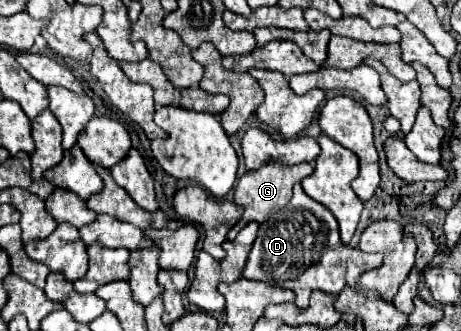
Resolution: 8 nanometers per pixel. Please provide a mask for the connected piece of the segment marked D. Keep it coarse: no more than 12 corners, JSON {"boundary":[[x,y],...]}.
{"boundary":[[295,184],[261,224],[243,278],[295,292],[357,288],[381,256],[341,244]]}

